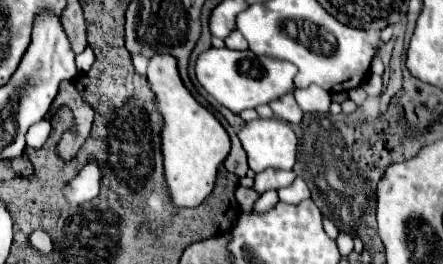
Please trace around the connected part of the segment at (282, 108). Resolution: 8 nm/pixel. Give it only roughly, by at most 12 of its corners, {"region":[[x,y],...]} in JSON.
{"region":[[292,93],[272,101],[276,119],[302,123],[300,111]]}

